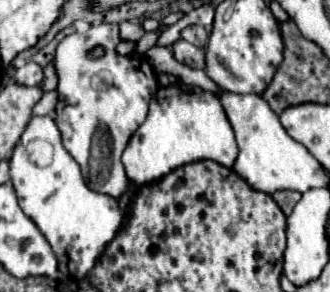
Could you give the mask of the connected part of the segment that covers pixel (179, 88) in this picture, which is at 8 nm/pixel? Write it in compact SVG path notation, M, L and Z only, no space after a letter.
M172 84L158 88L156 96L150 102L146 120L132 134L124 154L122 164L126 176L136 184L154 182L174 168L198 160L214 160L226 168L234 164L238 156L238 146L234 140L234 130L226 120L226 112L216 94L206 92L198 86Z

